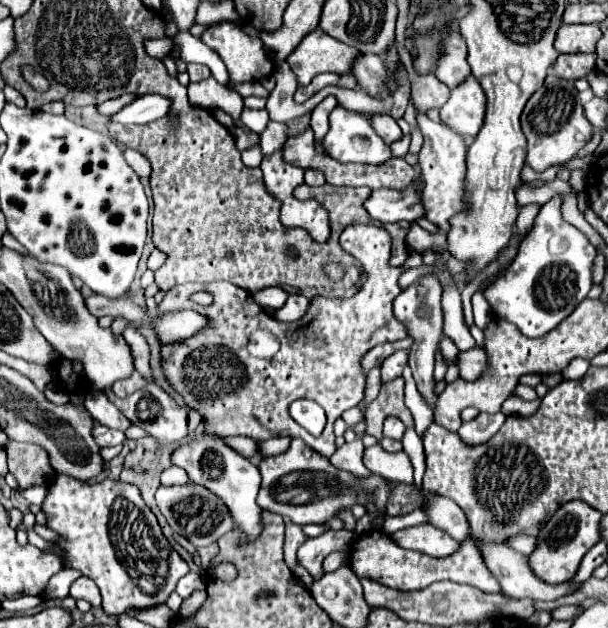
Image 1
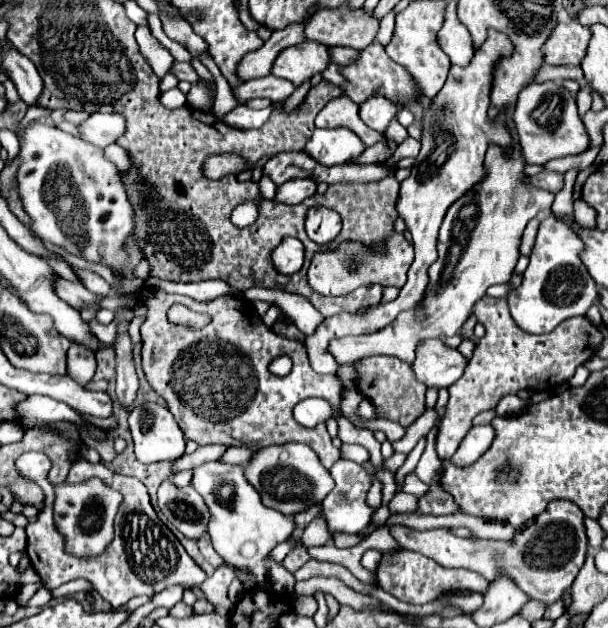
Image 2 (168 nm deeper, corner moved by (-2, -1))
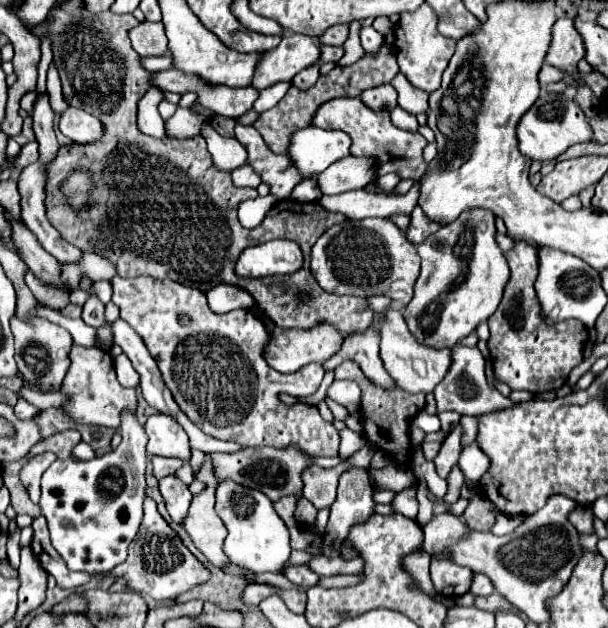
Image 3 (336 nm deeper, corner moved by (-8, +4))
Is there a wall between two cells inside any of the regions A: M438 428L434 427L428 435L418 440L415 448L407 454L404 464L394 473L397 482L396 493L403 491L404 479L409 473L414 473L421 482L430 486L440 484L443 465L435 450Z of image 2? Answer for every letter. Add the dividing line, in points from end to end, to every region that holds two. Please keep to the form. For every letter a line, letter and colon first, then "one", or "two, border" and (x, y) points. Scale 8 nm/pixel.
A: two, border (426, 435), (424, 449), (413, 472)

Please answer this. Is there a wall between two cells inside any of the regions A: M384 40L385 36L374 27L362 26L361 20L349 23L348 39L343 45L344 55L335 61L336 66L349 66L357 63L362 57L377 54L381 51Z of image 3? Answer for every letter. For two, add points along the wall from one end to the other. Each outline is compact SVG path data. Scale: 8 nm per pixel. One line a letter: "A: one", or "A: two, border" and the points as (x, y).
A: two, border (363, 26), (359, 30), (358, 35), (365, 55)

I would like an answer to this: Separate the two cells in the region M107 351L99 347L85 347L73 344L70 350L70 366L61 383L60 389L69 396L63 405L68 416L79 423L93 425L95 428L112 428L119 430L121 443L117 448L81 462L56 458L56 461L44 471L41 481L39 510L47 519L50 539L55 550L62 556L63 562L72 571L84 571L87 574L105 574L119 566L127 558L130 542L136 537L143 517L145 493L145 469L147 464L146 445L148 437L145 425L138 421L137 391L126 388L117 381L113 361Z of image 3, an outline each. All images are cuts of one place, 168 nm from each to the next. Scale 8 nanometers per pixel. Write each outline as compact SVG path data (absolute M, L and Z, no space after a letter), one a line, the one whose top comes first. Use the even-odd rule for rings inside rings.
M73 344L69 356L70 366L60 386L61 391L69 396L63 405L68 416L79 423L93 425L94 429L105 427L119 430L121 412L137 409L137 391L118 383L110 357L109 352L99 347Z
M123 410L119 426L121 443L117 448L81 462L56 458L56 461L44 471L41 481L39 510L47 519L50 539L55 550L62 556L63 562L72 571L84 571L87 574L105 574L119 566L127 558L130 542L136 537L143 517L145 493L145 469L147 464L146 445L148 437L145 425L138 421L136 410Z

